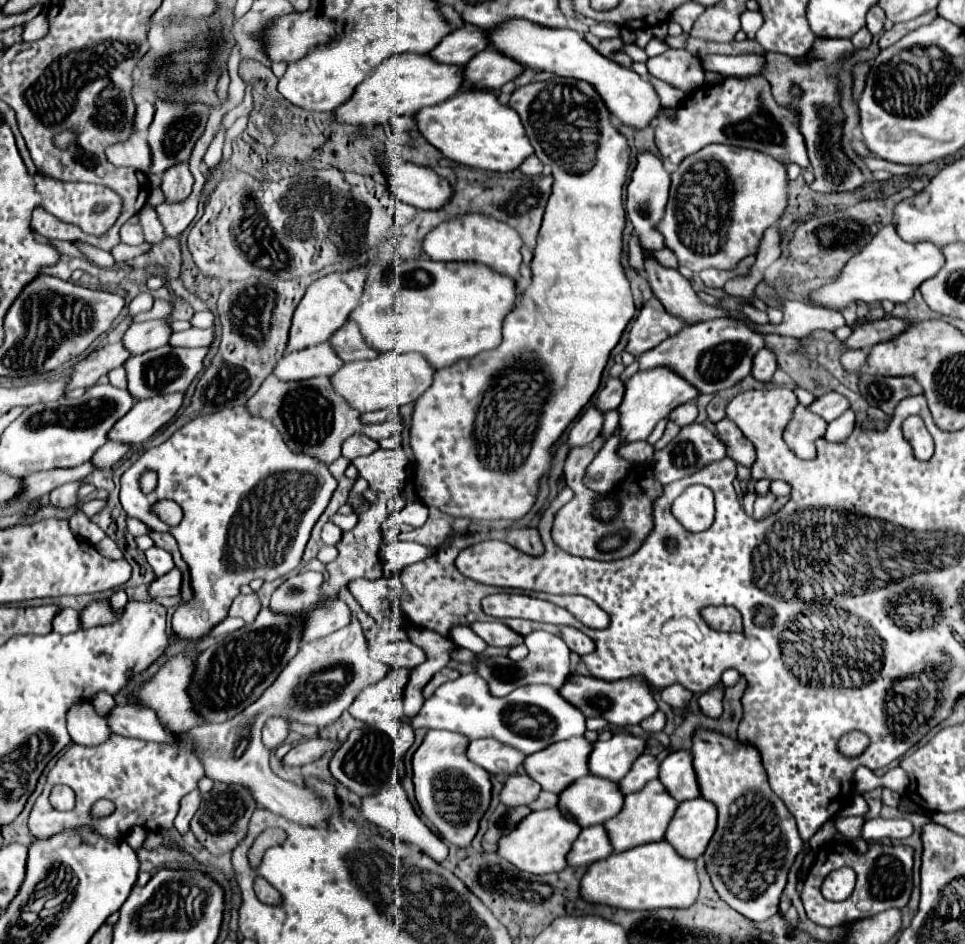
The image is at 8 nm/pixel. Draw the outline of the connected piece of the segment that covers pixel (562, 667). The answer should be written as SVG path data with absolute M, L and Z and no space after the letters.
M538 630L531 631L525 636L524 644L529 650L529 655L517 663L511 661L509 657L497 657L497 655L483 657L483 655L477 655L477 653L465 649L465 647L459 647L459 645L455 645L451 659L457 663L471 663L475 667L475 673L479 673L487 681L491 693L497 697L503 697L503 695L511 693L513 689L517 689L521 685L531 685L531 683L545 683L545 685L559 689L563 685L563 681L567 679L567 675L571 673L569 671L569 647L565 645L565 641L553 633Z

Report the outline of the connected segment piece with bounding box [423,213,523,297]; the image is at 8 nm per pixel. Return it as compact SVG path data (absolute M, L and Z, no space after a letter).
M471 213L471 215L463 215L453 219L451 223L443 223L439 227L435 227L435 231L431 231L425 237L423 243L423 251L433 259L433 261L475 261L475 263L483 263L507 277L511 277L517 283L517 295L521 297L523 291L519 287L521 283L521 239L519 233L511 227L507 227L505 223L491 219L487 215L479 215L479 213Z

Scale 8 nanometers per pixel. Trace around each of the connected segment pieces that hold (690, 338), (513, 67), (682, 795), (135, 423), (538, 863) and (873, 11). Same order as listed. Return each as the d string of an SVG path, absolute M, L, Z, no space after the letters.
M711 319L683 327L677 335L671 335L651 351L645 351L637 363L641 371L667 367L691 383L699 393L717 393L721 389L733 387L749 375L753 355L763 345L763 337L741 323L735 323L733 319Z
M493 49L475 55L463 69L463 89L489 89L497 91L513 81L523 67Z
M673 751L661 761L659 767L659 781L679 803L699 797L699 787L691 759L693 757L689 751Z
M183 393L161 395L145 401L137 401L131 411L121 417L111 429L109 441L135 445L149 439L157 429L161 429L167 421L175 417L183 403Z
M557 807L545 809L545 811L531 811L531 815L527 815L527 819L523 819L523 823L519 823L519 827L515 827L515 831L511 831L511 833L503 835L503 839L499 839L497 855L507 859L521 871L527 871L533 875L563 871L563 867L567 867L565 855L569 853L571 843L577 839L579 831L581 831L581 827L575 821L563 817Z
M873 5L873 7L869 9L869 13L867 13L867 29L869 29L873 35L877 35L877 33L883 31L883 23L885 23L885 13L883 13L883 9L881 9L879 5Z

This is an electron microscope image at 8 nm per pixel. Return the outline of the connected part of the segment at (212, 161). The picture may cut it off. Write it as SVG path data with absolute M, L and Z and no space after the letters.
M219 129L217 137L213 139L213 143L209 145L209 149L207 149L205 157L203 157L205 167L215 167L215 165L221 161L221 149L223 149L223 141L225 141L225 133L223 133L223 129Z

